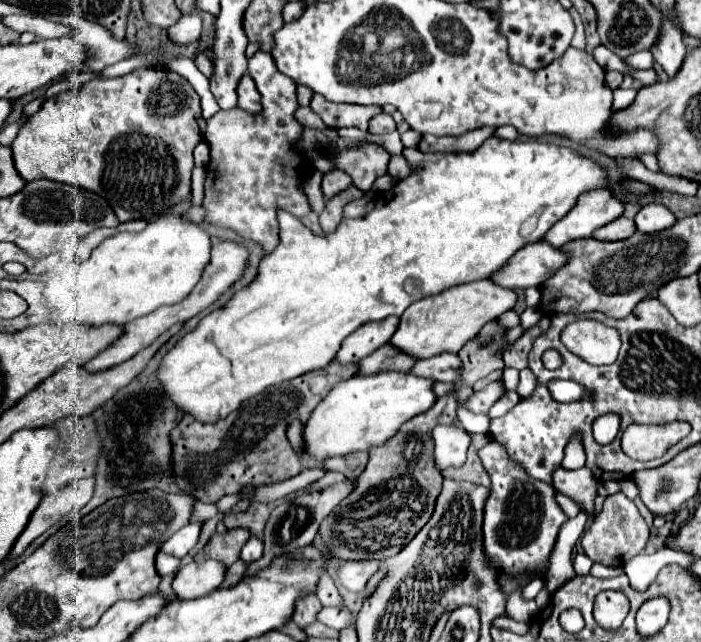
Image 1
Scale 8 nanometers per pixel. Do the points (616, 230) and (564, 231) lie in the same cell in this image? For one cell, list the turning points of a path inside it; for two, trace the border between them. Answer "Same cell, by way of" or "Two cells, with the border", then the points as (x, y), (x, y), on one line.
Two cells, with the border (592, 237), (593, 232), (595, 232), (595, 230), (602, 228), (604, 225), (610, 224), (613, 220), (618, 220), (623, 215)

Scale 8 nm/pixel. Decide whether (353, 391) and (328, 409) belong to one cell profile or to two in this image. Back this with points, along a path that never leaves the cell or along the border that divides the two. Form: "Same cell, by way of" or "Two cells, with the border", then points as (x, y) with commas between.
Same cell, by way of (344, 399)

